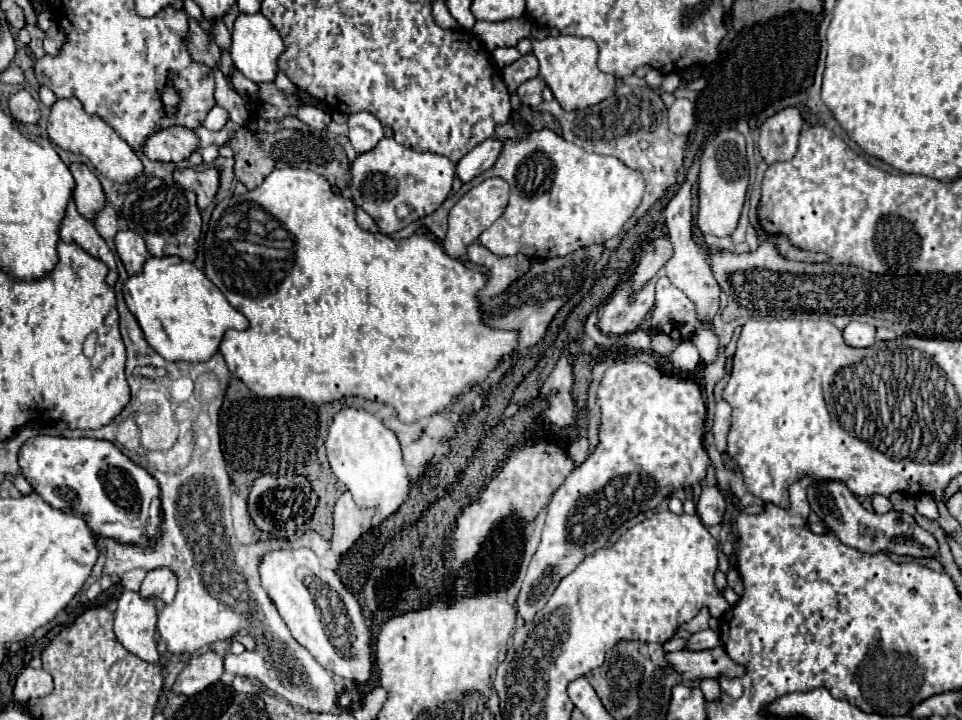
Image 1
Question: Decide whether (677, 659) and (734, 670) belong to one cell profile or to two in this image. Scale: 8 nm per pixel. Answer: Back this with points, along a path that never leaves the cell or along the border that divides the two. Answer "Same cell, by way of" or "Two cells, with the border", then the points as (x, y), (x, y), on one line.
Same cell, by way of (696, 658), (705, 666)

